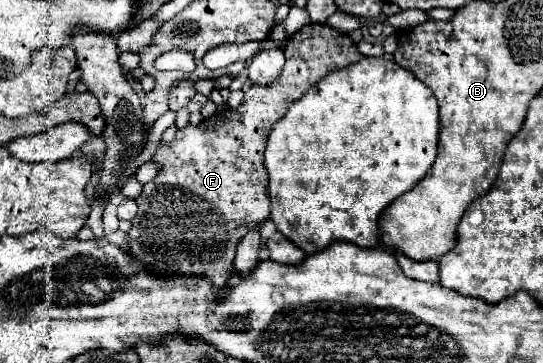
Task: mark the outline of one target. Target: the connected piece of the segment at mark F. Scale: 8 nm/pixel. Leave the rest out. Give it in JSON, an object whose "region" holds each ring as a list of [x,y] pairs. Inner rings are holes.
{"region":[[[308,24],[308,26],[304,26],[302,30],[298,30],[298,32],[288,40],[288,44],[284,46],[284,54],[286,54],[284,72],[282,72],[282,76],[280,76],[272,86],[252,86],[252,88],[244,94],[244,102],[242,102],[242,106],[240,106],[238,110],[228,108],[228,110],[216,112],[210,120],[204,120],[204,122],[200,122],[198,126],[190,126],[190,124],[188,124],[186,128],[182,128],[182,130],[176,132],[174,140],[172,140],[168,146],[162,144],[162,146],[158,148],[154,160],[160,162],[160,164],[164,164],[164,168],[162,168],[162,172],[158,174],[156,180],[144,184],[142,194],[136,198],[136,202],[138,202],[138,216],[132,220],[132,230],[128,232],[128,238],[130,238],[130,240],[128,240],[128,242],[130,242],[130,254],[132,254],[134,258],[142,260],[142,264],[144,264],[146,270],[156,272],[156,274],[164,274],[164,278],[174,278],[174,274],[176,274],[176,276],[182,274],[182,278],[184,278],[184,276],[186,276],[186,278],[188,278],[188,276],[208,278],[208,280],[212,282],[212,286],[216,286],[216,290],[224,290],[226,284],[228,284],[228,280],[230,280],[230,276],[232,276],[232,270],[234,270],[234,256],[236,256],[236,246],[238,246],[238,242],[248,234],[248,230],[260,230],[262,224],[270,218],[268,176],[266,176],[266,170],[264,170],[264,148],[266,148],[266,140],[268,140],[268,134],[270,134],[274,122],[278,122],[278,120],[288,112],[290,104],[294,104],[296,100],[300,100],[300,98],[302,98],[316,82],[320,82],[328,72],[338,70],[338,68],[346,68],[346,66],[350,66],[350,64],[354,64],[354,62],[358,62],[358,60],[362,58],[362,54],[358,54],[358,50],[356,50],[356,44],[354,44],[346,34],[330,28],[328,24]]]}

